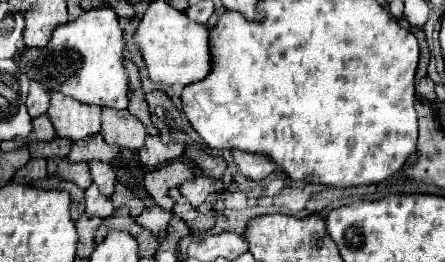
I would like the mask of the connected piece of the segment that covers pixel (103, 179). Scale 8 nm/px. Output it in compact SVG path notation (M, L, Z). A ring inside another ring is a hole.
M88 162L90 166L90 174L92 174L92 180L96 182L98 190L102 196L112 196L114 192L114 170L110 164L106 162Z

